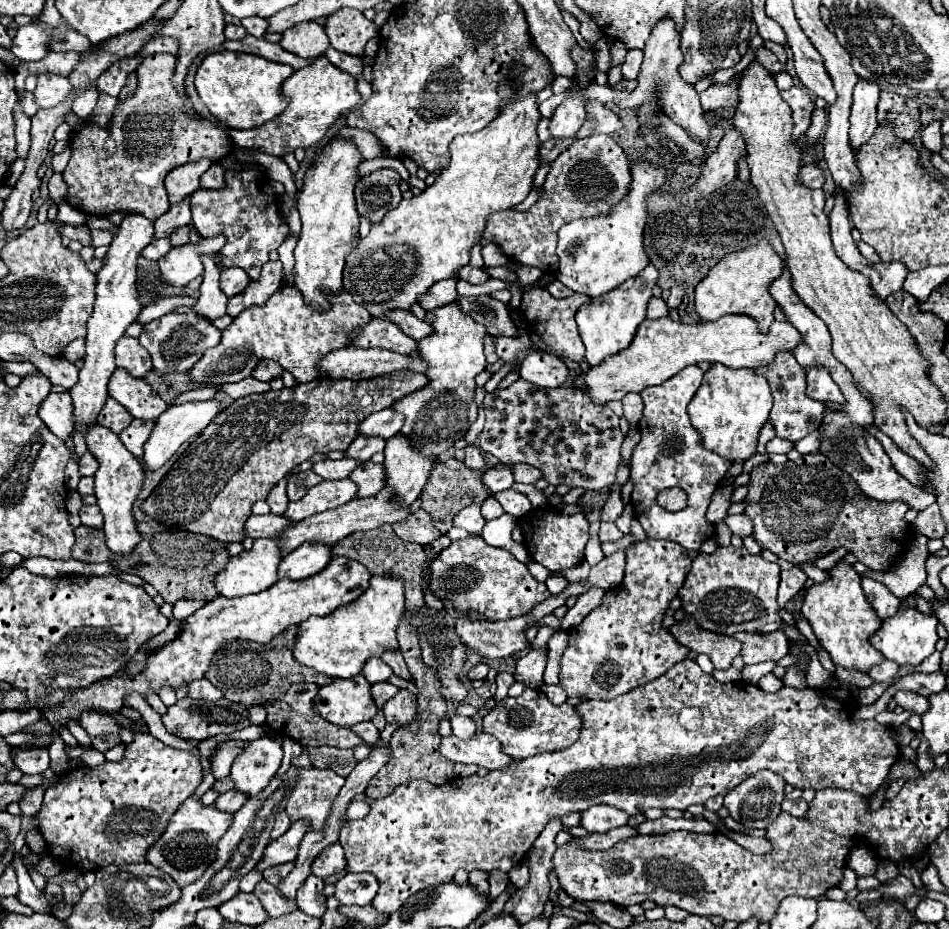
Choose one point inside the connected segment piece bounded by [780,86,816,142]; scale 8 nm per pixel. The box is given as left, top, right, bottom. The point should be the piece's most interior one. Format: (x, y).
(801, 104)

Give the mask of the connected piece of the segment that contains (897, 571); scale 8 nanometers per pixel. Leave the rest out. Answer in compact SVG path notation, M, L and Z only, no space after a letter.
M922 534L914 536L914 542L904 552L902 562L892 572L872 572L866 574L866 578L882 582L896 598L906 598L914 594L924 582L926 582L926 558L930 556L926 548L928 538Z

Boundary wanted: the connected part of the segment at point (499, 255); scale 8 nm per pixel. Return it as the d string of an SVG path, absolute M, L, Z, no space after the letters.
M490 242L482 248L482 258L484 258L486 266L504 266L508 262L508 256L494 242Z

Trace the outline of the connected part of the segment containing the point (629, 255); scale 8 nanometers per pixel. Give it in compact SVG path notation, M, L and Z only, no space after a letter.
M638 162L632 168L632 188L624 202L620 202L610 214L588 220L574 220L564 224L558 232L556 254L560 268L556 278L578 294L598 298L618 288L628 278L634 278L648 266L648 256L642 246L642 232L646 224L646 196L664 184L664 170L646 162Z

